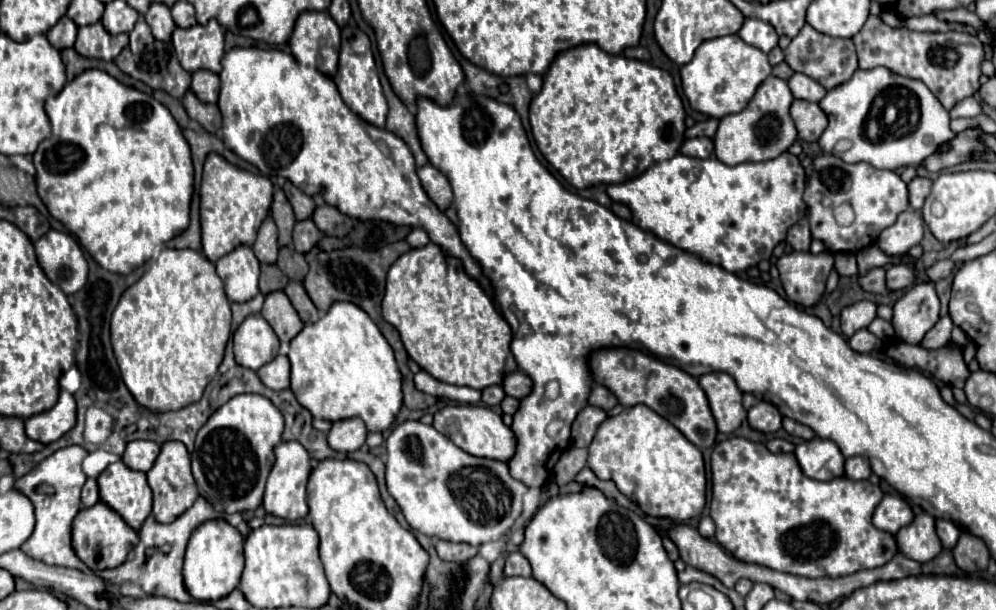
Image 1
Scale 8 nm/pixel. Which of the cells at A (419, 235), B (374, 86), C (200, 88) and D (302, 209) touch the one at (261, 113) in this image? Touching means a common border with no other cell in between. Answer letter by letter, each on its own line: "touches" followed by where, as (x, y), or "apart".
A: touches (425, 230)
B: touches (351, 109)
C: touches (218, 88)
D: touches (299, 189)

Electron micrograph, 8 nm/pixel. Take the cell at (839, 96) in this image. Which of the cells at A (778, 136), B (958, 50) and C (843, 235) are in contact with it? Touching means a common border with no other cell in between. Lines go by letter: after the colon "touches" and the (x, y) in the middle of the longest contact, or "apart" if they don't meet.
A: apart
B: touches (909, 78)
C: touches (860, 161)

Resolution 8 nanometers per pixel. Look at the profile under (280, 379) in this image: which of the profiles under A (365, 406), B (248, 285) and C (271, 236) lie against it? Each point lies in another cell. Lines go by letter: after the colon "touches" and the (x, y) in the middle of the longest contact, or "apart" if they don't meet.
A: touches (290, 369)
B: apart
C: apart

